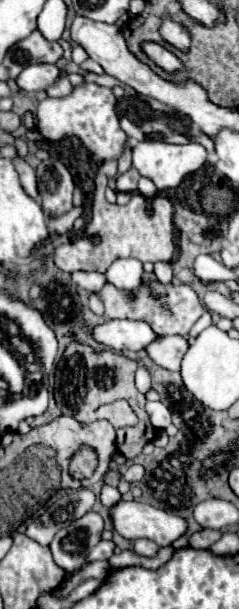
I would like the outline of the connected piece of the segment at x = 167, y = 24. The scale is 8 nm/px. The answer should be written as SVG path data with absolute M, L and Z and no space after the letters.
M163 16L161 18L161 26L159 26L159 34L161 34L161 40L179 50L179 52L187 52L189 46L191 46L191 34L189 34L189 28L179 24L177 20L169 18L169 16Z

